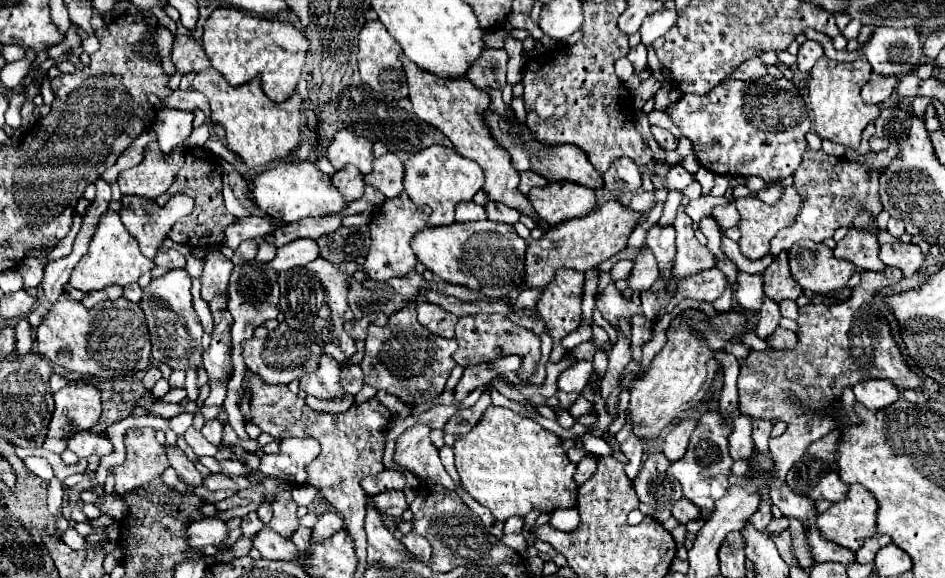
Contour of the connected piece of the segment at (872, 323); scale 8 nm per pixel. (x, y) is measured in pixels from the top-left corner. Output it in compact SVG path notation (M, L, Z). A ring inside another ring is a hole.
M886 268L882 272L860 272L860 276L860 284L852 288L852 294L846 302L830 306L806 304L798 308L800 316L796 320L796 348L766 348L762 352L750 350L746 358L738 360L740 412L752 420L776 418L788 426L780 438L774 438L770 442L770 454L774 460L774 470L770 476L772 488L782 488L786 472L806 452L806 448L836 428L836 420L832 416L820 416L820 412L830 408L830 404L842 396L842 388L870 378L888 378L898 386L898 390L920 388L920 378L908 368L906 360L902 358L896 342L892 340L888 322L880 318L876 310L860 310L860 306L864 306L878 288L894 286L902 278L902 272L898 268ZM790 398L800 400L810 410L818 410L818 414L806 416L802 412L796 412L798 408L786 406Z

